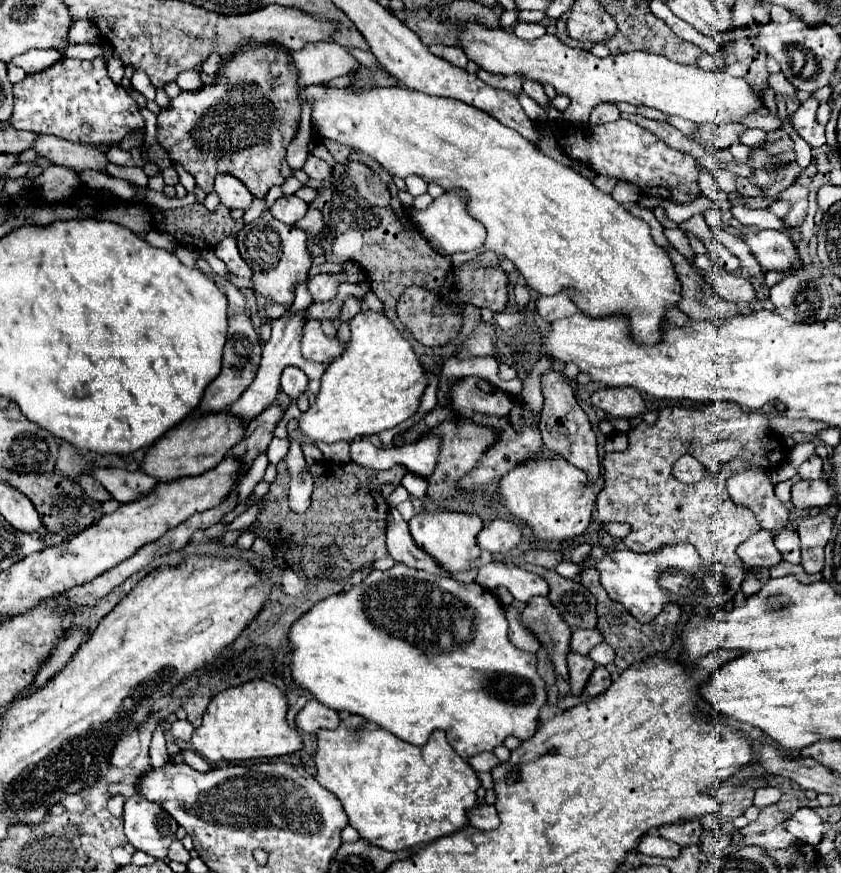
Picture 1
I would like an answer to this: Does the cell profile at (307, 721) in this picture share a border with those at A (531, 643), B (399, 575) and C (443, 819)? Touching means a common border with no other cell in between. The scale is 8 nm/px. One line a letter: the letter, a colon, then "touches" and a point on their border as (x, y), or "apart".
A: apart
B: touches (325, 705)
C: touches (329, 728)

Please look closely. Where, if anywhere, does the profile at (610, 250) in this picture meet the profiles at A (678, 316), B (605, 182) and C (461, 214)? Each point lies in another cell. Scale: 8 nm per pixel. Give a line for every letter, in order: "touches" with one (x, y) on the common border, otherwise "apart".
A: touches (666, 309)
B: touches (599, 188)
C: touches (468, 212)

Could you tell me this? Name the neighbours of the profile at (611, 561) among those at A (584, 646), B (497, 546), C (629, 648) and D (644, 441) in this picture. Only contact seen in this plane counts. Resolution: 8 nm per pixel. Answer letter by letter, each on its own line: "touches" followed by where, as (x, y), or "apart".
A: apart
B: apart
C: touches (626, 607)
D: touches (694, 548)

